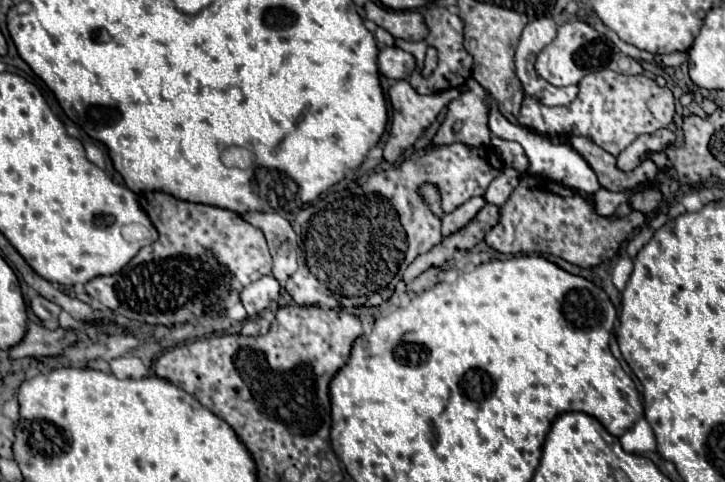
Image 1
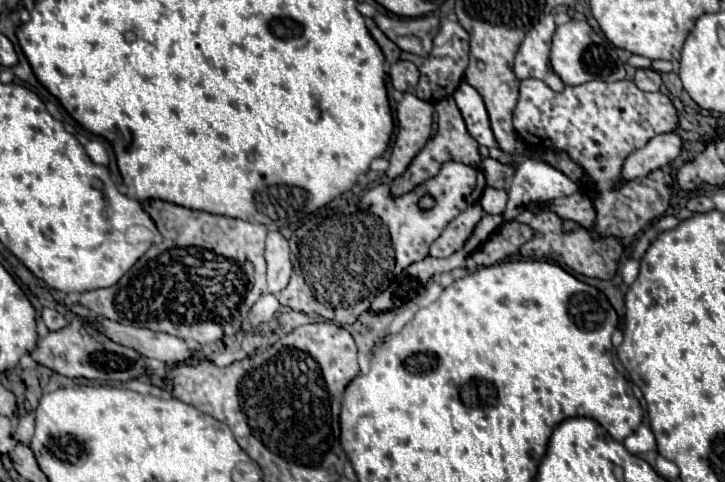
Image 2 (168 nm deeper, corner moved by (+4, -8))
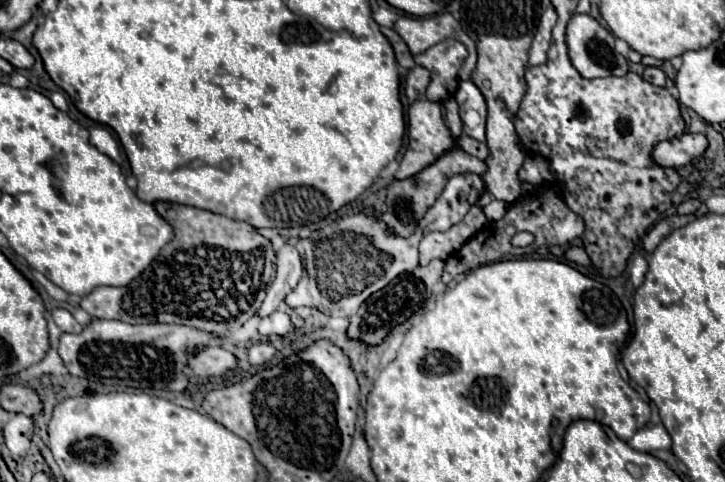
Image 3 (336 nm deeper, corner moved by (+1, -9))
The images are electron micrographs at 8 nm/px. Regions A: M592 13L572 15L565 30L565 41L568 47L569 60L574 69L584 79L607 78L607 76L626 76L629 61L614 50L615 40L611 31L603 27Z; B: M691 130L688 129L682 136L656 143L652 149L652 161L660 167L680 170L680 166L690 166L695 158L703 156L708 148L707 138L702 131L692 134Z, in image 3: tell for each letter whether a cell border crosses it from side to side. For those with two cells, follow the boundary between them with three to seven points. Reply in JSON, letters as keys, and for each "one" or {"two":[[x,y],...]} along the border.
{"A":"one","B":"one"}

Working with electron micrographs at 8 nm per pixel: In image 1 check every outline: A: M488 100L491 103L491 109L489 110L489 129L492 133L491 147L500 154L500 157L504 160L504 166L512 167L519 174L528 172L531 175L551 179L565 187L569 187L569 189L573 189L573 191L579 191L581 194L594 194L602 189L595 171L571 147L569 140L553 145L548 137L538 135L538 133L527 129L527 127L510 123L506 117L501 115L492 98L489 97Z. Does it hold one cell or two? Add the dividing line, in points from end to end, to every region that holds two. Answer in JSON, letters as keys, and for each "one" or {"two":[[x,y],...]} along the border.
{"A":{"two":[[492,136],[515,141],[524,150],[524,154],[528,159],[528,171]]}}

